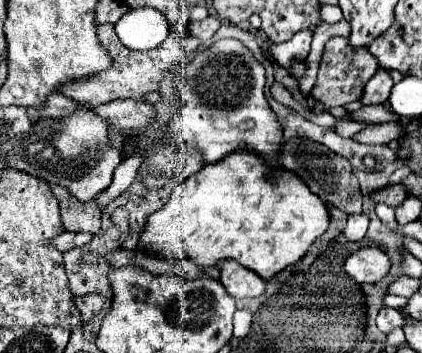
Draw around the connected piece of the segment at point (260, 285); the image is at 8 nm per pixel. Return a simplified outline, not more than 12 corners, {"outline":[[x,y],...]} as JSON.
{"outline":[[221,263],[231,297],[259,297],[267,283],[239,263]]}

